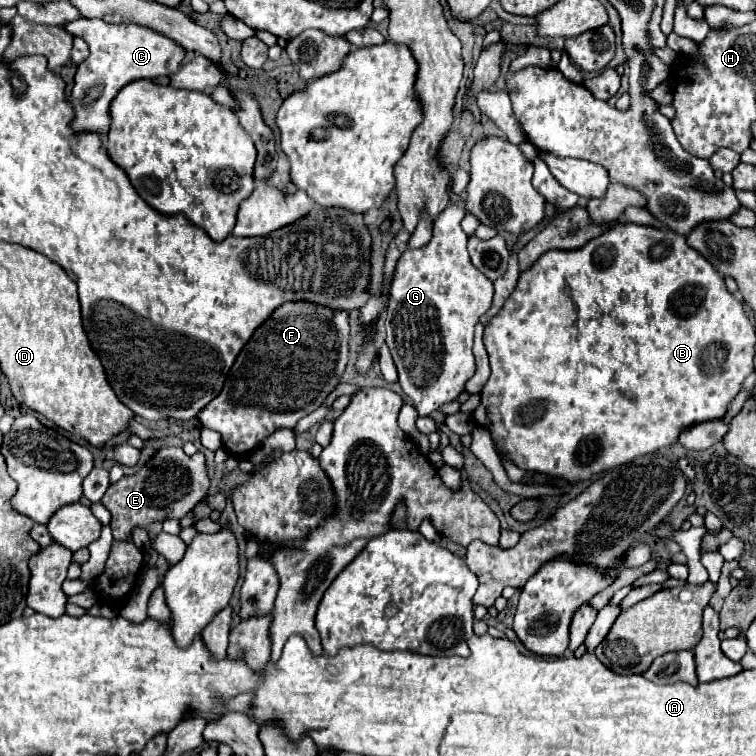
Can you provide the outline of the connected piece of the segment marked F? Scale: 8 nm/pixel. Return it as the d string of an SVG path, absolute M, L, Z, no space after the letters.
M287 302L281 304L251 336L239 352L231 376L227 378L221 394L197 416L201 426L221 432L223 446L233 456L245 456L259 448L263 438L277 428L295 428L295 424L317 410L325 398L335 390L345 372L349 356L349 316L345 310L331 310L313 302Z

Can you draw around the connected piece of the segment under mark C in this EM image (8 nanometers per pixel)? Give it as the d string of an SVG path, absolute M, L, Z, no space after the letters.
M73 20L65 24L65 30L73 36L81 36L89 44L89 58L77 66L75 86L71 104L75 116L71 120L71 130L75 134L99 134L107 136L109 130L109 104L115 94L129 82L139 78L171 76L179 70L185 50L171 38L143 28L137 24L109 24L103 20Z

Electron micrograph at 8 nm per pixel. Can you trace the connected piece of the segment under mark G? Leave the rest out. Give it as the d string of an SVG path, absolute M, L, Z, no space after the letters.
M447 206L435 226L433 238L427 246L419 250L407 250L393 272L387 304L387 346L399 370L399 384L403 392L413 400L419 416L429 416L443 404L455 400L463 390L465 382L475 374L475 356L473 356L473 336L479 318L491 308L493 302L493 282L473 268L467 252L467 234L461 232L461 220L465 210L459 206Z

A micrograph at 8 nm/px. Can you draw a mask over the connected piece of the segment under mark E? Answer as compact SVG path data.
M167 446L157 450L135 474L121 478L117 484L111 484L101 504L109 508L113 520L111 530L115 540L131 540L133 528L147 528L153 522L165 522L167 518L181 520L187 516L209 490L209 472L207 458L203 452L187 456L183 448Z

